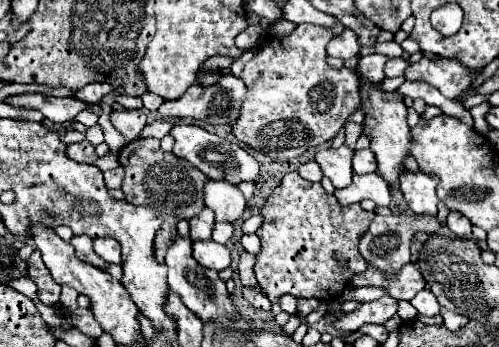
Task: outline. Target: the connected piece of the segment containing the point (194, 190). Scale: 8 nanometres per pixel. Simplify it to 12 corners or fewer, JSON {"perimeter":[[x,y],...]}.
{"perimeter":[[159,139],[119,151],[125,201],[157,209],[163,261],[181,219],[203,211],[207,175]]}

